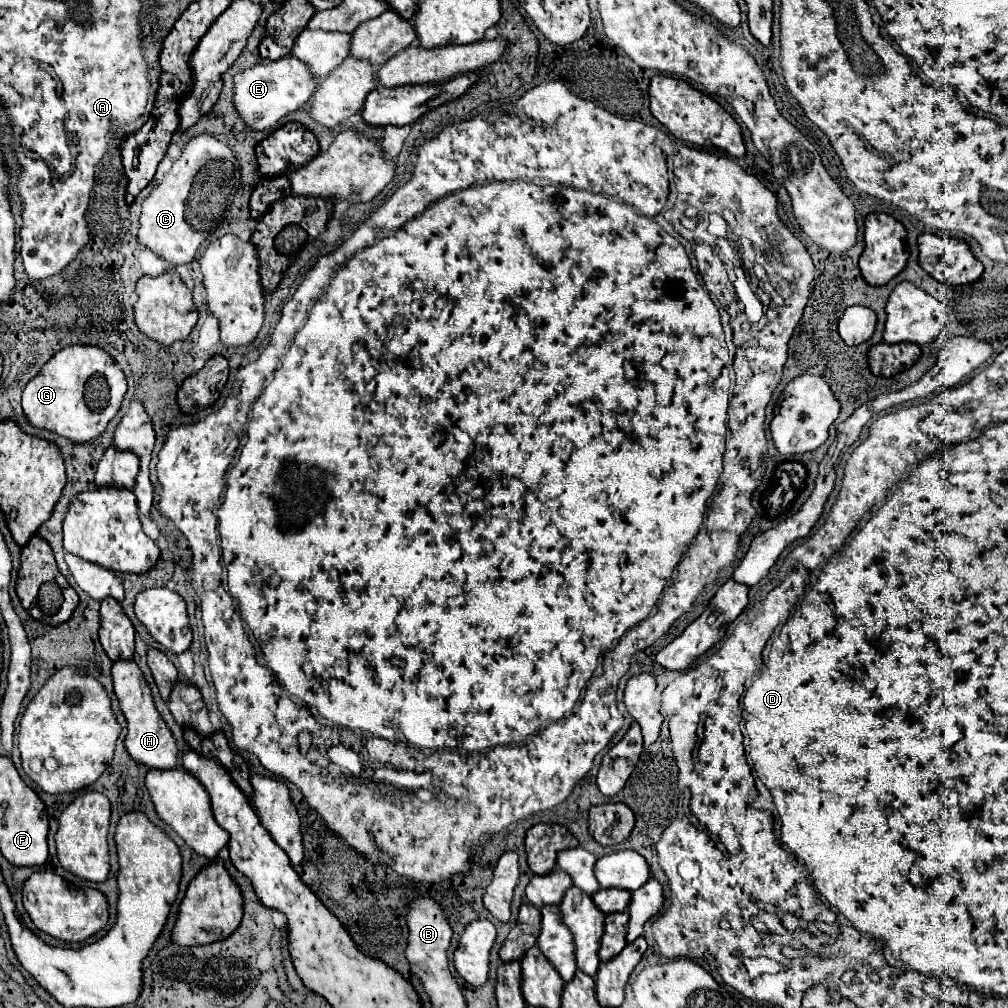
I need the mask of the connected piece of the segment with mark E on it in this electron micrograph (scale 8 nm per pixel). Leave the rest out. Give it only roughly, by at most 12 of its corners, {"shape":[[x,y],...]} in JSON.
{"shape":[[296,56],[234,76],[234,104],[254,130],[274,126],[318,88]]}

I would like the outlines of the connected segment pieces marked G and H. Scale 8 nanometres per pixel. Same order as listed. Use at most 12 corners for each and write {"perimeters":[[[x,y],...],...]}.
{"perimeters":[[[100,346],[58,350],[26,384],[32,426],[86,442],[126,376]],[[136,662],[112,664],[128,754],[176,768],[172,732]]]}

